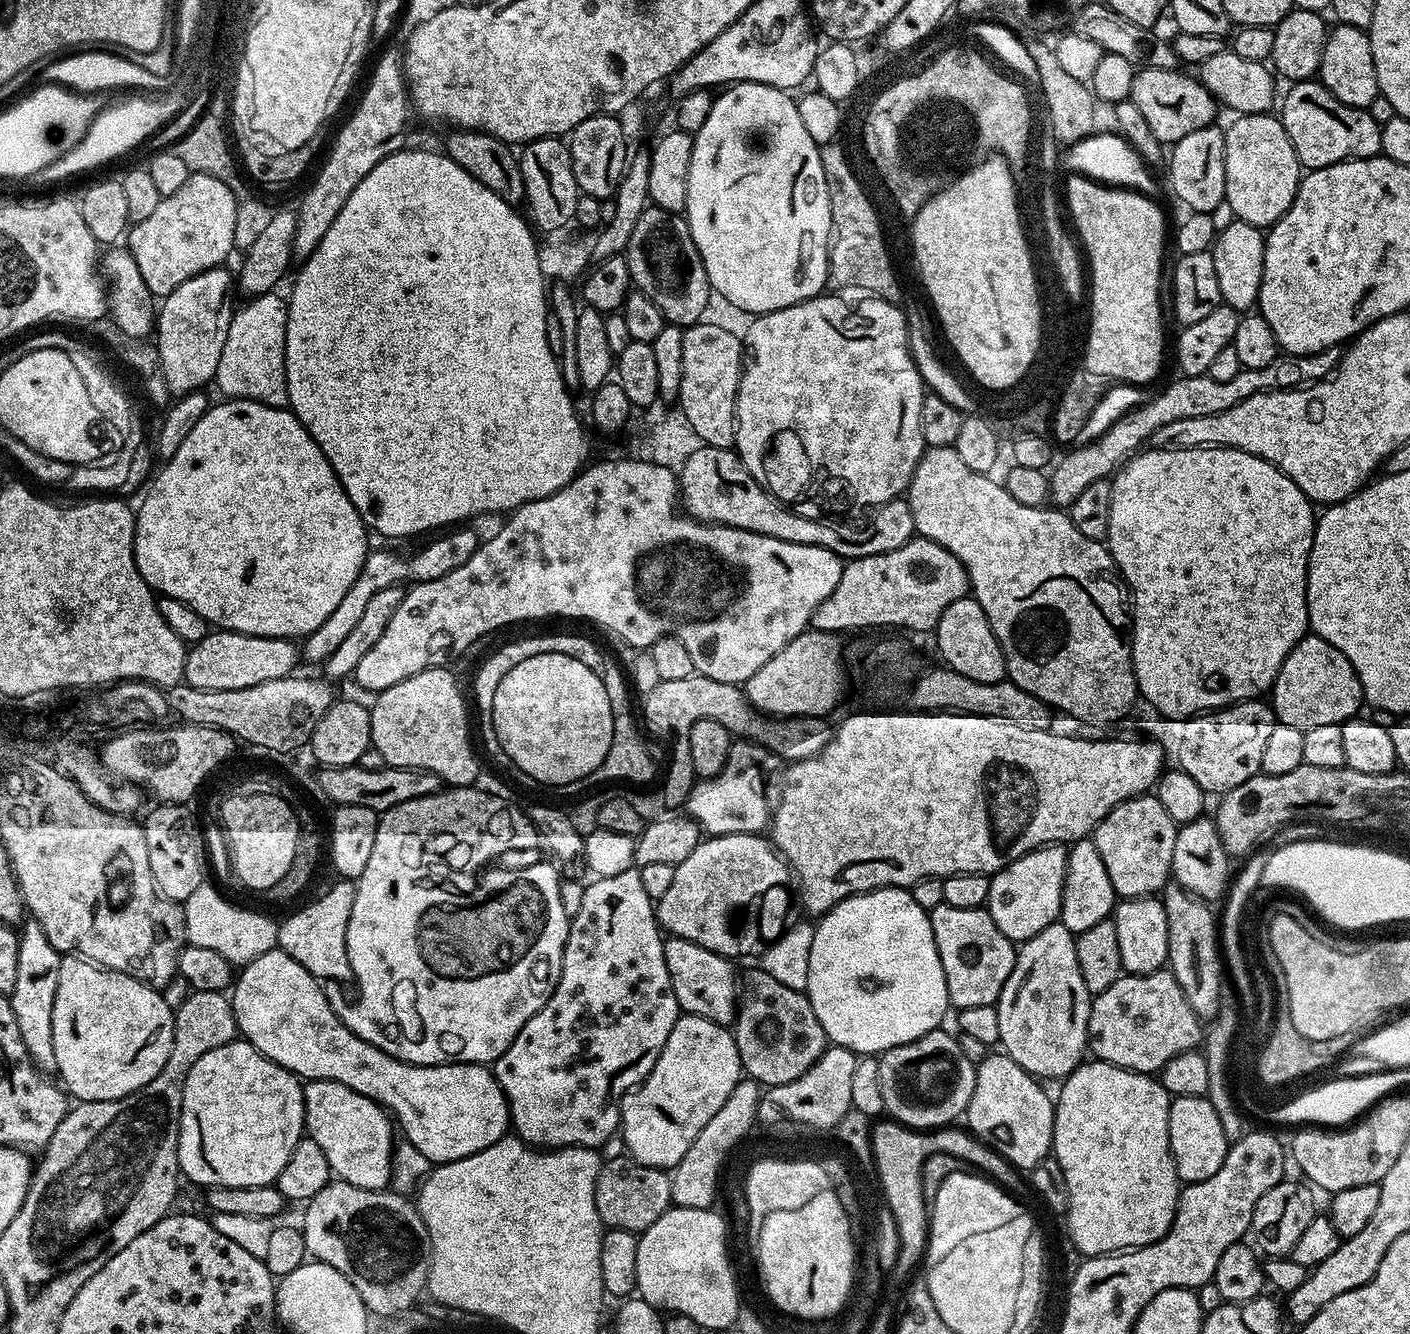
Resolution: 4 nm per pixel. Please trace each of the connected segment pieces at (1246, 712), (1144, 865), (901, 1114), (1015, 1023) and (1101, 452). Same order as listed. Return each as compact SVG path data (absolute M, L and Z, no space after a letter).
M1259 699L1245 700L1185 719L1179 725L1180 749L1176 752L1180 759L1179 771L1190 774L1190 778L1194 778L1194 782L1208 794L1229 792L1257 775L1262 766L1262 750L1278 722L1271 707L1260 703Z
M1145 794L1136 796L1132 800L1122 802L1118 806L1114 806L1114 810L1110 810L1110 814L1106 814L1106 818L1102 818L1102 822L1096 827L1096 831L1092 833L1091 839L1094 846L1098 846L1098 854L1102 854L1102 862L1106 866L1106 874L1110 874L1110 882L1114 882L1114 890L1117 897L1127 898L1130 896L1156 896L1163 889L1164 885L1169 883L1172 874L1172 859L1174 858L1174 838L1178 825L1170 818L1170 814L1166 814L1166 810L1162 810L1162 802L1156 800L1155 795Z
M944 1031L927 1032L922 1038L906 1042L902 1046L894 1046L879 1057L885 1113L891 1119L907 1124L910 1128L935 1130L959 1121L956 1119L959 1116L961 1119L967 1113L970 1094L974 1094L976 1065L970 1062L970 1058L966 1058L966 1054L962 1054L959 1039Z
M1057 922L1046 926L1046 930L1038 930L1034 938L1023 941L1016 950L1014 970L1010 970L1010 978L1006 978L1006 986L1002 986L1002 994L995 1005L1003 1055L1014 1058L1022 1070L1044 1082L1060 1082L1069 1076L1085 1059L1090 1044L1088 1023L1094 1011L1094 997L1086 990L1086 982L1082 982L1082 970L1078 970L1076 936Z
M1339 347L1323 348L1309 356L1277 355L1270 366L1262 366L1262 370L1241 368L1234 378L1226 382L1218 382L1208 375L1181 375L1165 392L1160 392L1149 404L1120 416L1093 444L1081 443L1081 448L1073 447L1064 457L1055 461L1048 476L1050 500L1056 506L1070 506L1090 482L1111 477L1147 441L1148 435L1158 426L1166 426L1166 422L1178 422L1178 418L1199 418L1205 414L1222 414L1222 410L1230 410L1230 406L1238 406L1240 400L1250 398L1259 392L1271 392L1281 388L1294 388L1307 385L1317 380L1327 380L1340 367L1342 352Z

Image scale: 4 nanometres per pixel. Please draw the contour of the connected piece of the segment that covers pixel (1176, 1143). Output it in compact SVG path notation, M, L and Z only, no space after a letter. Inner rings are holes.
M1178 1096L1172 1100L1168 1115L1170 1130L1170 1150L1176 1167L1176 1177L1184 1184L1197 1184L1210 1174L1215 1174L1218 1166L1226 1158L1230 1143L1222 1132L1221 1119L1206 1096Z

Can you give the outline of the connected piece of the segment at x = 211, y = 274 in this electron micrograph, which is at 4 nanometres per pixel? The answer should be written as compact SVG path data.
M227 267L208 268L202 274L182 282L182 286L163 297L161 306L154 316L154 345L160 355L160 370L166 386L177 397L203 389L203 384L211 385L215 381L218 358L221 357L222 346L225 345L227 331L234 313L232 304L232 288L234 292L234 276L227 272Z

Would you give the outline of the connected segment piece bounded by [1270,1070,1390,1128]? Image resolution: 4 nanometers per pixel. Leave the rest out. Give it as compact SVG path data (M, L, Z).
M1386 1070L1364 1076L1346 1076L1320 1084L1296 1097L1284 1106L1274 1109L1270 1116L1280 1124L1300 1124L1338 1128L1353 1123L1365 1114L1377 1101L1389 1095Z

